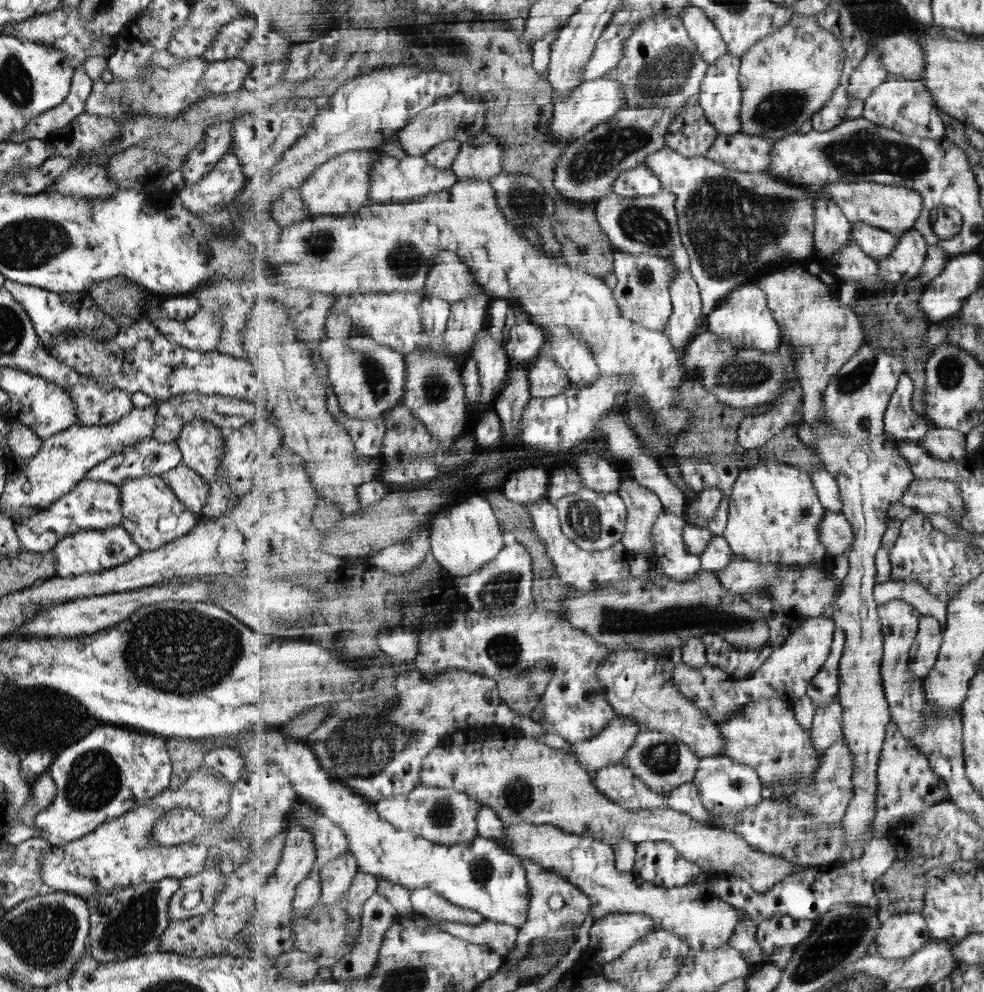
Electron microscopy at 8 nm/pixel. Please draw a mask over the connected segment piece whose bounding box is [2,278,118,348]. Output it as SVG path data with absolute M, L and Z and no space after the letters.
M7 278L3 279L4 287L11 296L23 307L23 310L30 318L33 330L37 335L39 343L46 346L56 338L56 334L70 330L70 332L92 332L94 336L102 340L112 340L118 331L118 326L110 316L103 314L85 292L80 293L53 293L43 288L19 284Z

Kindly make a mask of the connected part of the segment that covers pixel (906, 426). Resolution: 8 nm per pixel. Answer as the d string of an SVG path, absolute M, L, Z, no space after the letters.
M902 374L885 415L885 430L899 439L920 442L931 430L925 414L917 414L912 405L915 383L910 374Z

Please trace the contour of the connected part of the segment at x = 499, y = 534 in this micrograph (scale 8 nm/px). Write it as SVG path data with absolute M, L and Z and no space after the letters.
M474 495L461 499L445 510L440 510L427 524L435 559L454 577L467 577L481 571L485 565L497 559L505 548L502 524L494 504L487 497Z

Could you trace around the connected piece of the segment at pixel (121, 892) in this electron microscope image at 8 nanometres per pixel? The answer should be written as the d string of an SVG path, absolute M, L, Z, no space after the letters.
M163 879L157 882L141 883L136 885L112 888L111 892L105 891L93 893L86 901L88 906L88 935L86 938L86 950L91 958L97 962L113 962L125 960L130 956L147 954L159 950L159 937L169 924L167 916L167 901L177 890L178 879Z

